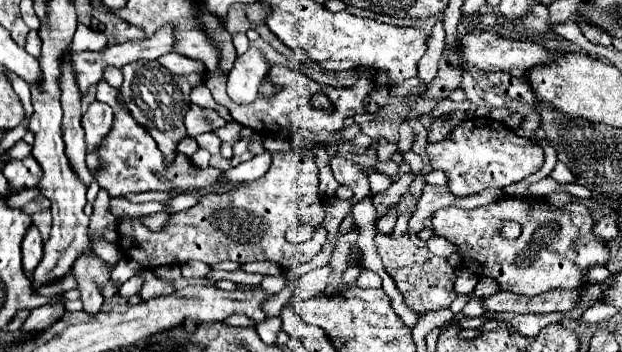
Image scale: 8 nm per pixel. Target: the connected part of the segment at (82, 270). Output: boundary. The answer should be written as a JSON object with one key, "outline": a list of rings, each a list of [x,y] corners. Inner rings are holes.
{"outline":[[[92,249],[82,253],[72,267],[72,277],[78,283],[80,299],[88,313],[98,313],[102,307],[102,287],[110,281],[114,265],[100,259]]]}

